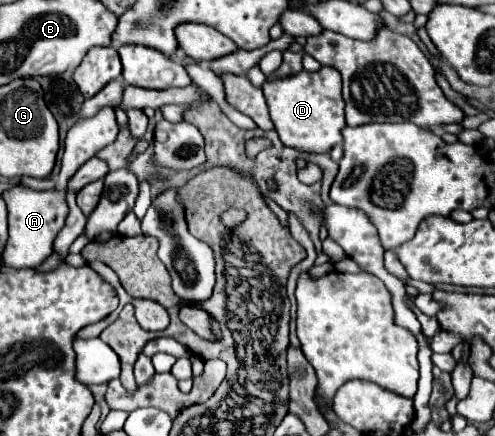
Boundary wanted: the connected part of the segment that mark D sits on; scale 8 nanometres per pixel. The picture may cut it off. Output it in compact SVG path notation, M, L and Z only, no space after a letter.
M322 66L318 72L300 70L298 74L278 80L266 80L262 84L264 96L270 106L270 116L284 146L306 154L322 154L330 152L332 146L342 144L340 130L346 126L346 120L340 86L342 78L330 66Z

